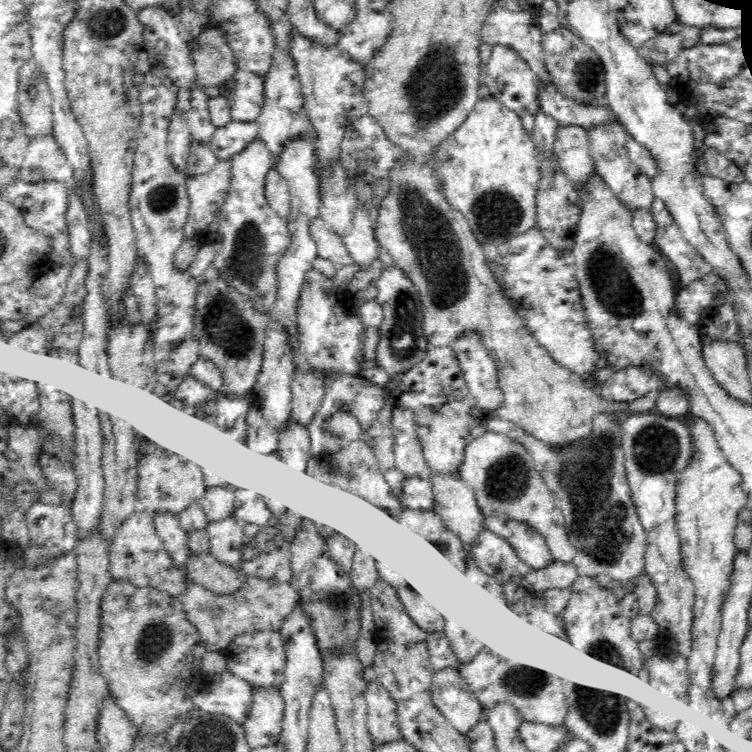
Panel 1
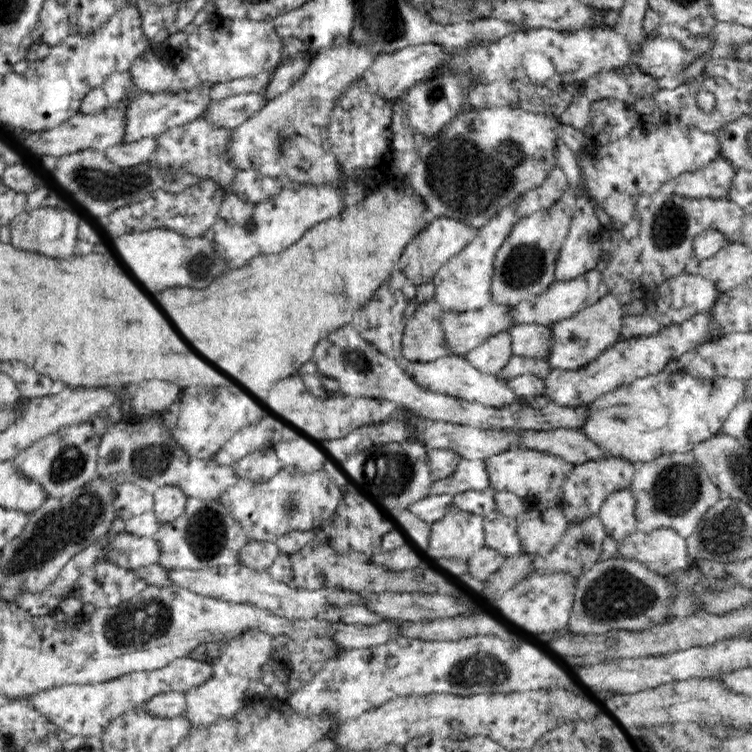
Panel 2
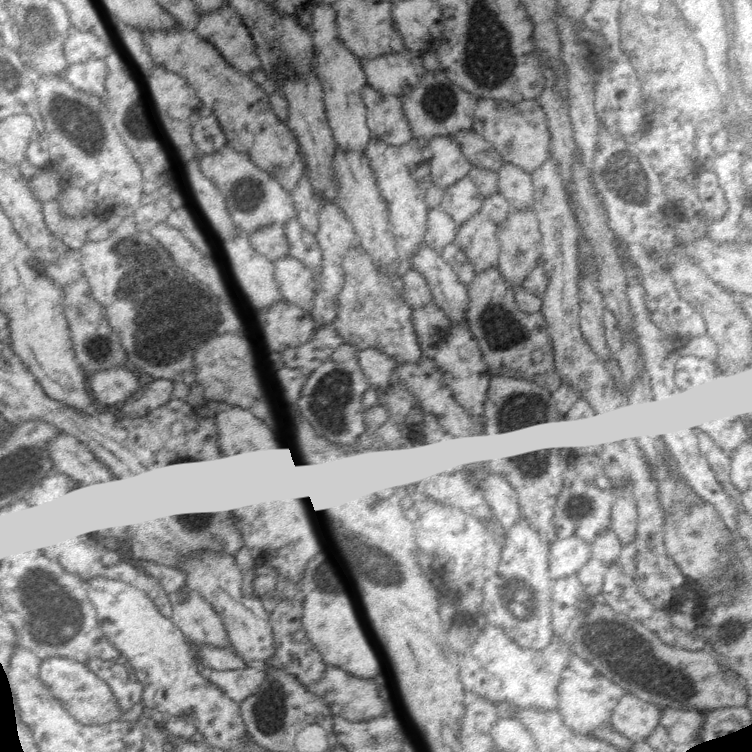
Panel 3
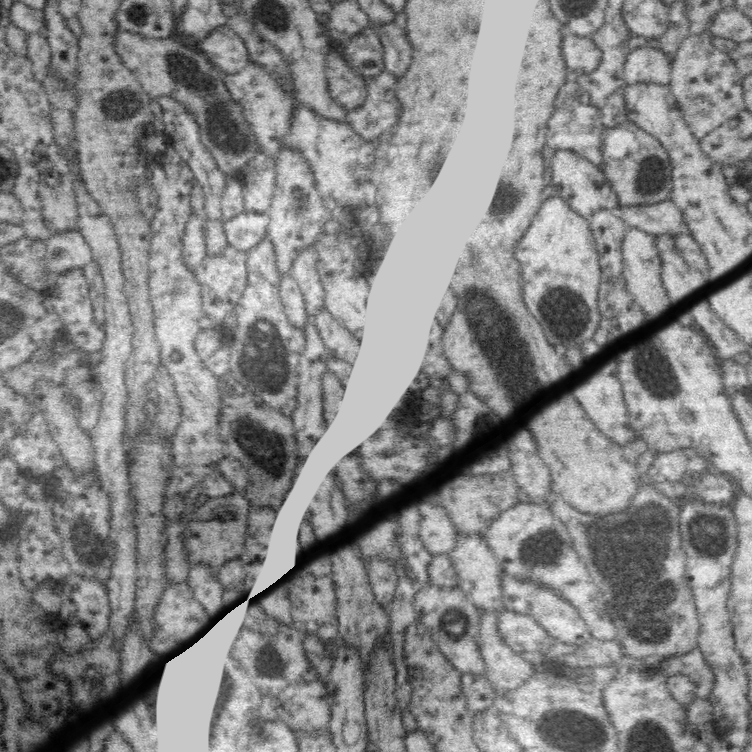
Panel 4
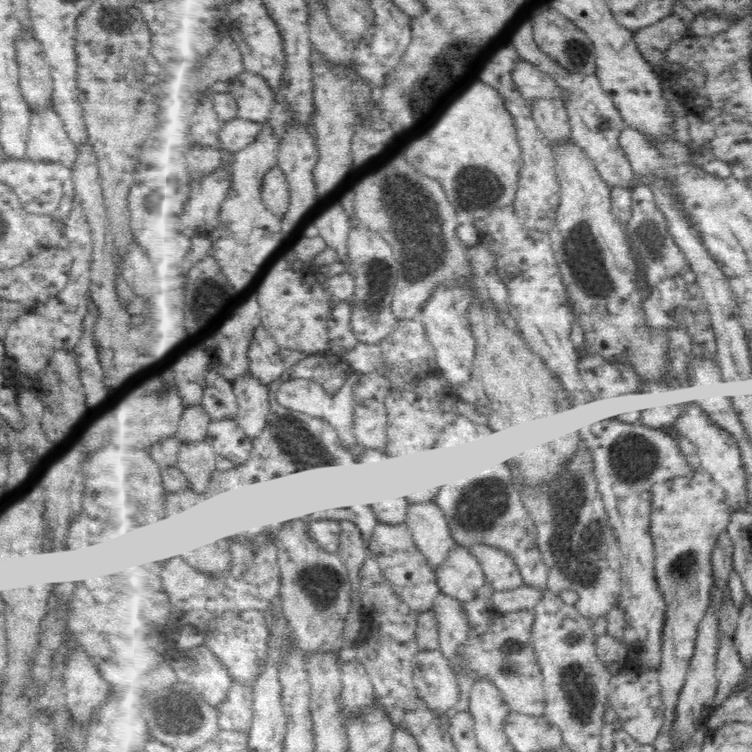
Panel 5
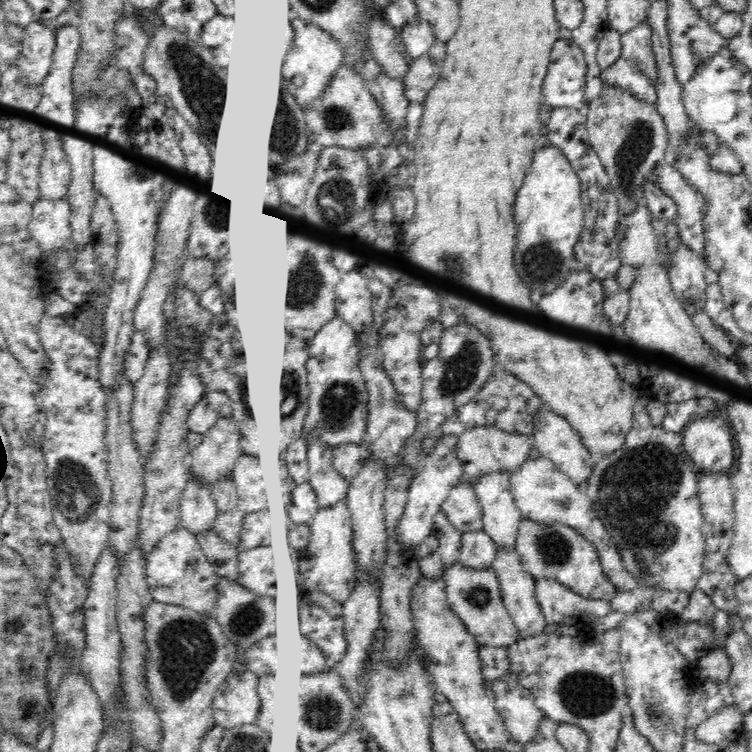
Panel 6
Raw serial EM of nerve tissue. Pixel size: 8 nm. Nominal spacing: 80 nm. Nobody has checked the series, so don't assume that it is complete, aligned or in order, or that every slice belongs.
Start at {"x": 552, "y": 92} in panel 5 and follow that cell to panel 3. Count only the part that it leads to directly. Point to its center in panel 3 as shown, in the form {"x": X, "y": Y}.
{"x": 240, "y": 682}

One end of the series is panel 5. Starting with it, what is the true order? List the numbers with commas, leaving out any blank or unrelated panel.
5, 1, 4, 3, 6, 2

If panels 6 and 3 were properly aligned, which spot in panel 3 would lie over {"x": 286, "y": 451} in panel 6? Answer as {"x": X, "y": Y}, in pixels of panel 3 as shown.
{"x": 471, "y": 272}

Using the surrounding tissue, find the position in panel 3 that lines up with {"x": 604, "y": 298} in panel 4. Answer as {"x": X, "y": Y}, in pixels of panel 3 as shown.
{"x": 293, "y": 595}

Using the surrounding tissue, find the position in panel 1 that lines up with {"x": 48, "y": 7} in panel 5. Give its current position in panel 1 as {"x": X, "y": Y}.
{"x": 40, "y": 19}

